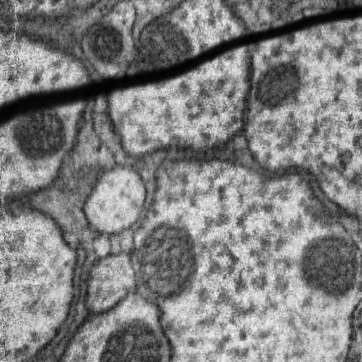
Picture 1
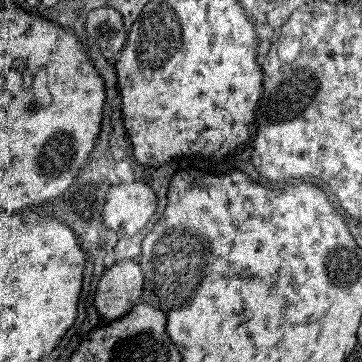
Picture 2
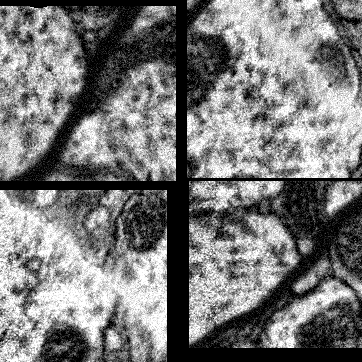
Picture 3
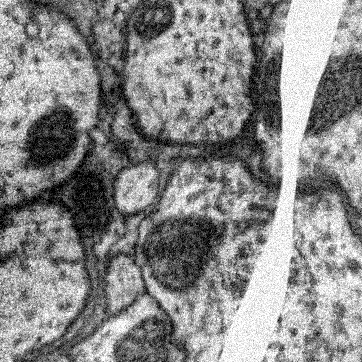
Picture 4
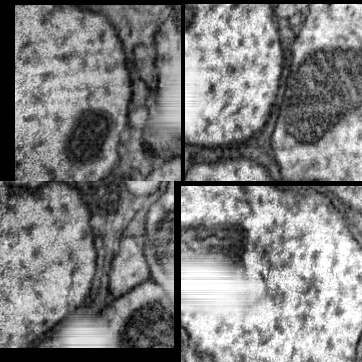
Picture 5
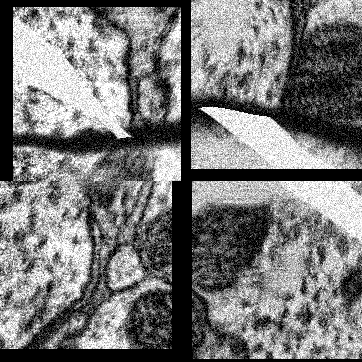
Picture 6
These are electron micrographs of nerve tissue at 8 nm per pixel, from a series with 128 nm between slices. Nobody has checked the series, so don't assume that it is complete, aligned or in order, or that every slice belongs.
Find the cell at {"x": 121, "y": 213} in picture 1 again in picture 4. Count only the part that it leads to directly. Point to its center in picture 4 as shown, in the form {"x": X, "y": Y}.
{"x": 136, "y": 188}

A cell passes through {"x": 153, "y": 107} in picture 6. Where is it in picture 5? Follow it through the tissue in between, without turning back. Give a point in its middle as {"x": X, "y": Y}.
{"x": 144, "y": 60}

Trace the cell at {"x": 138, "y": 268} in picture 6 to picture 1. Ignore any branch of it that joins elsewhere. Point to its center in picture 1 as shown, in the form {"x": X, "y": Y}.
{"x": 111, "y": 283}

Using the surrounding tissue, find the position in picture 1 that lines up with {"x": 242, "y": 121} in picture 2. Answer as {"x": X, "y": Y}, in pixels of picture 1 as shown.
{"x": 236, "y": 107}

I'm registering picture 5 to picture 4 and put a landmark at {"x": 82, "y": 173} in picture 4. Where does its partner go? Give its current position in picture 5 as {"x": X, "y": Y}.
{"x": 107, "y": 180}

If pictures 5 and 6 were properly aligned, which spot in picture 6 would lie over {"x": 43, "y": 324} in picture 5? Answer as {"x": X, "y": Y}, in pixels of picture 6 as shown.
{"x": 36, "y": 329}

